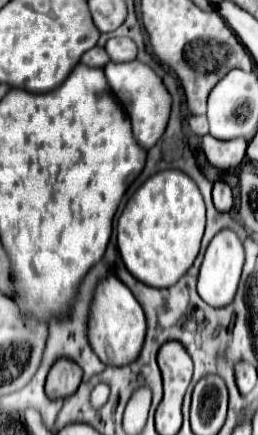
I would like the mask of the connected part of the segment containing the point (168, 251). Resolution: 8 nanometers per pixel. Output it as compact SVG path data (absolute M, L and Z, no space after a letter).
M161 170L147 178L127 200L117 222L117 248L127 270L153 288L173 286L197 258L205 230L205 202L199 188L181 170Z

